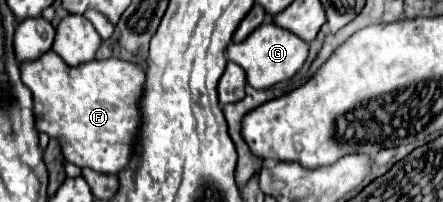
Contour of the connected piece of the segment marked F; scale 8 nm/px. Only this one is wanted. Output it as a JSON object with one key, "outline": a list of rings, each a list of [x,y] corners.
{"outline":[[[53,50],[21,64],[21,80],[33,94],[35,128],[55,138],[67,162],[117,174],[129,164],[139,130],[139,98],[145,72],[133,62],[107,58],[69,66]]]}

